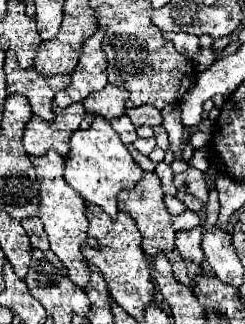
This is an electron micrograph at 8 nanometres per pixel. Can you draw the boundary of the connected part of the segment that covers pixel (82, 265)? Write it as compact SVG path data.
M49 151L41 157L29 157L35 171L37 171L37 181L39 181L39 205L41 205L41 223L45 227L45 233L49 237L49 245L51 251L61 259L61 263L67 269L67 275L71 277L73 283L87 287L89 285L89 269L87 263L83 259L81 247L89 245L89 247L99 247L97 239L89 239L87 235L87 227L89 227L89 219L85 215L85 201L81 199L81 195L69 187L63 179L63 163L65 159L57 153L57 151Z

